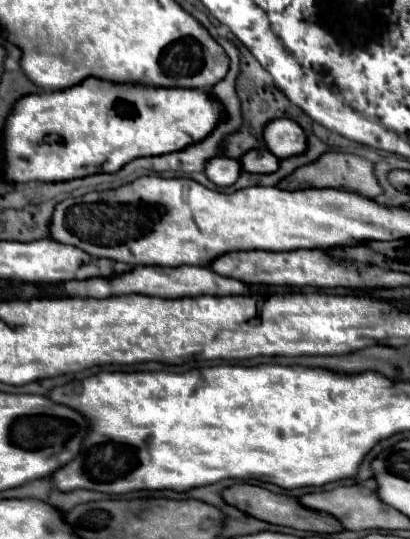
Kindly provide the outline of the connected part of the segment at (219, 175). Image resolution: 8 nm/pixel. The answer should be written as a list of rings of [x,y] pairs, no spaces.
[[[212,157],[212,159],[206,161],[204,173],[206,173],[206,177],[214,185],[228,187],[228,185],[232,185],[238,179],[240,169],[242,169],[240,161],[236,161],[236,159],[230,159],[230,157]]]

